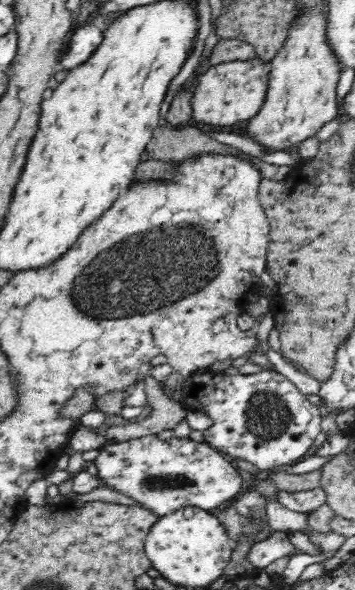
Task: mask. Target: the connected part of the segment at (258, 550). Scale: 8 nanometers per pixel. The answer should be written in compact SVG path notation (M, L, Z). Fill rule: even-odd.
M273 531L251 547L247 559L251 561L256 571L261 571L267 565L283 557L296 556L302 553L290 542L287 532Z

